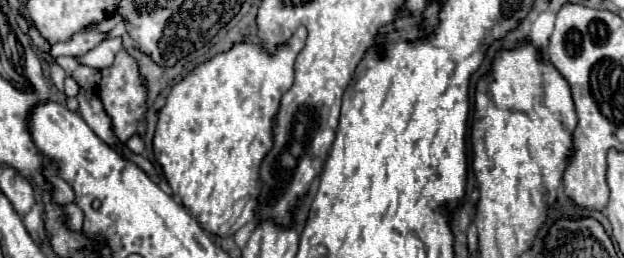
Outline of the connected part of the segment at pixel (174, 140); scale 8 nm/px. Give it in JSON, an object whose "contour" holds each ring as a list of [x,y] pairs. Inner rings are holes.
{"contour":[[[299,27],[289,43],[281,45],[275,55],[265,53],[259,43],[237,43],[227,53],[215,55],[211,61],[195,67],[183,81],[173,85],[165,107],[159,111],[159,121],[153,137],[153,155],[163,169],[163,175],[181,199],[183,207],[199,221],[199,225],[219,237],[231,237],[245,223],[255,219],[255,201],[261,191],[259,167],[273,145],[273,121],[279,101],[293,85],[293,63],[303,49],[307,29]],[[243,201],[241,215],[233,211],[235,203]]]}

